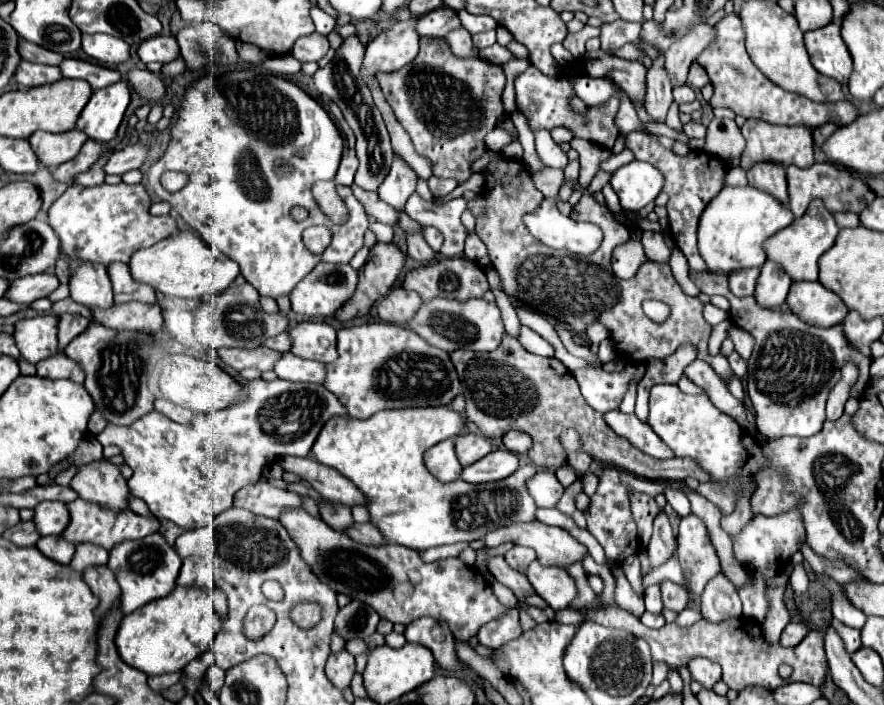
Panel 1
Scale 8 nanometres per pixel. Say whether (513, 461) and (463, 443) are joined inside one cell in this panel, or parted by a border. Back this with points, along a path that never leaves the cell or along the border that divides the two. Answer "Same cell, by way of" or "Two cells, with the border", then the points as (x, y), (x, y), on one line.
Two cells, with the border (464, 467), (474, 464), (477, 460), (481, 460), (481, 458), (490, 454), (496, 447)

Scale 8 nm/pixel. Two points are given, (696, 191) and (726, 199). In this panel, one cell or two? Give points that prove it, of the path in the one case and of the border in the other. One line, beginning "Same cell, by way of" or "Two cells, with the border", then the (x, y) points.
Two cells, with the border (708, 271), (707, 263), (698, 251), (698, 223), (707, 204), (710, 204), (712, 199), (715, 199), (715, 196), (719, 194), (724, 186)

